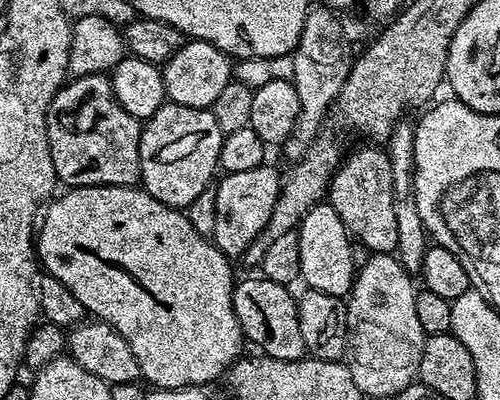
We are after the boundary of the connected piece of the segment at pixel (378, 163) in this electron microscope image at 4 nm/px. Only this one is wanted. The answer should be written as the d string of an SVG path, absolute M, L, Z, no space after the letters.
M370 147L374 149L362 149L345 158L344 164L335 173L330 181L328 190L328 203L340 215L344 227L349 231L351 238L357 244L370 250L371 254L388 253L393 254L398 248L396 243L396 203L392 191L392 167L390 156L386 154L385 148Z

